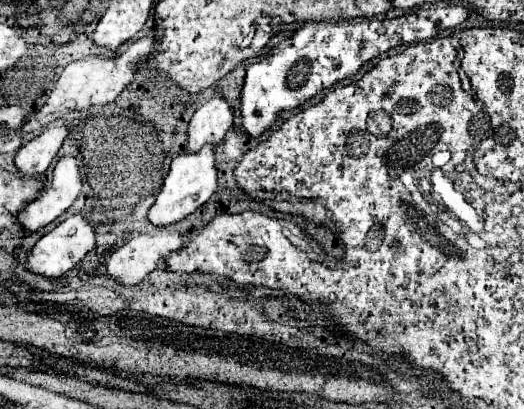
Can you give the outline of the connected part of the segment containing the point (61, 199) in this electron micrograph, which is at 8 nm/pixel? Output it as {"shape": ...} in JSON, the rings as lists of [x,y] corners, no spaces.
{"shape":[[[64,157],[54,167],[52,187],[44,191],[40,199],[30,203],[26,209],[20,211],[18,223],[24,231],[34,233],[46,225],[50,225],[54,219],[58,219],[80,195],[82,181],[78,171],[78,159]]]}

